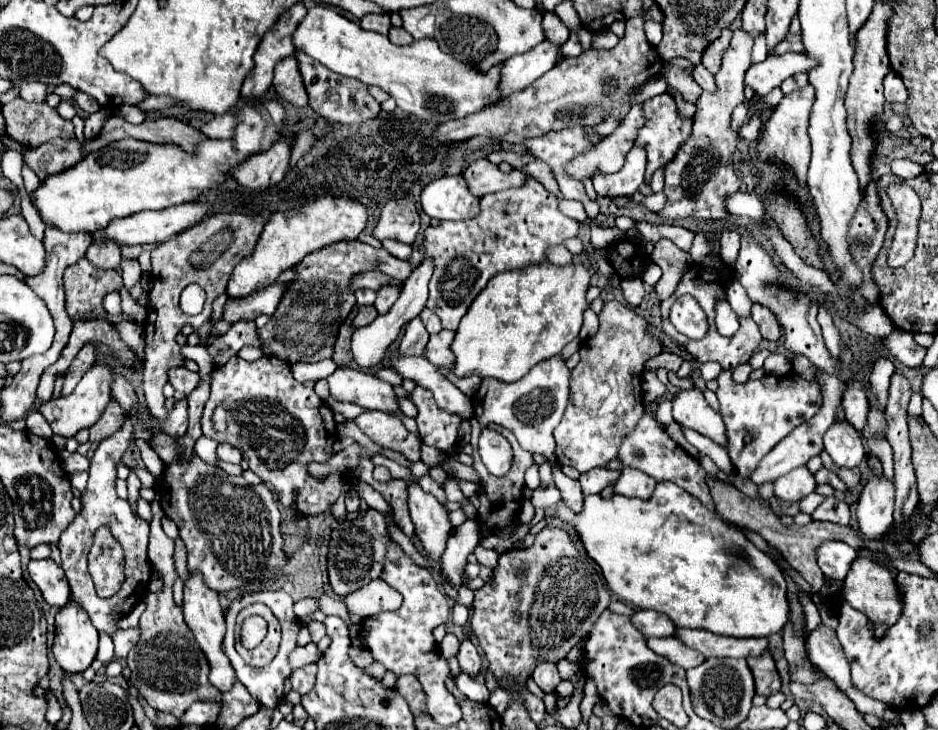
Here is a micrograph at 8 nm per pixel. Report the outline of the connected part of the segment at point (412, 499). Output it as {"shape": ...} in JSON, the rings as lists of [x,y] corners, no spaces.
{"shape":[[[408,483],[408,505],[422,547],[428,551],[430,559],[440,561],[440,555],[446,549],[446,541],[452,531],[446,509],[436,501],[432,493],[426,493],[418,483]]]}

